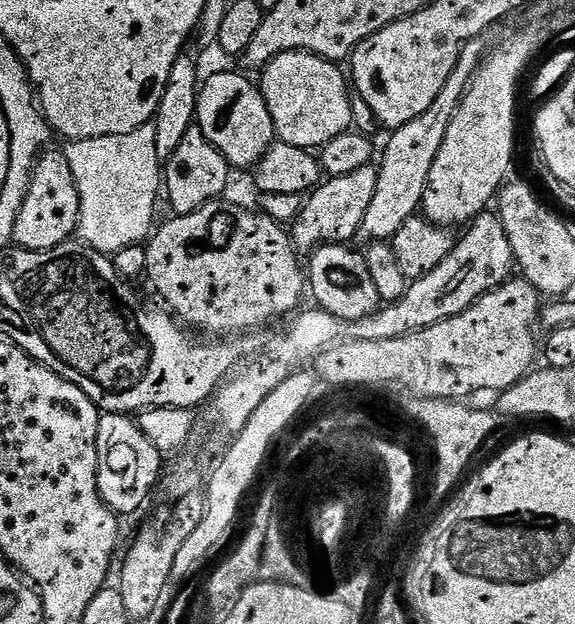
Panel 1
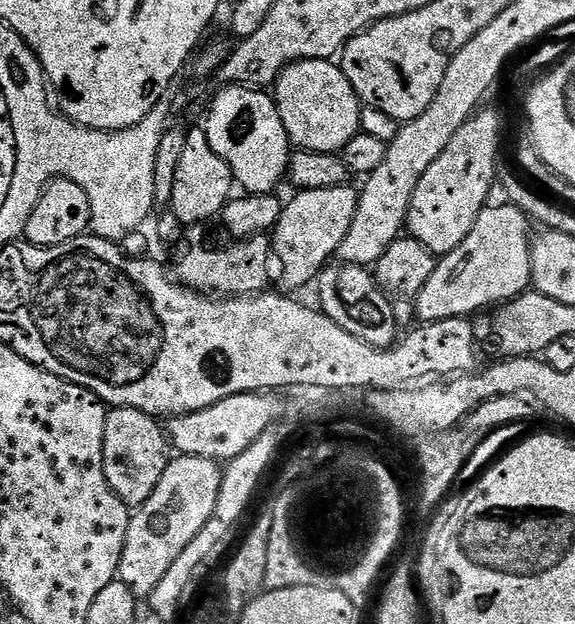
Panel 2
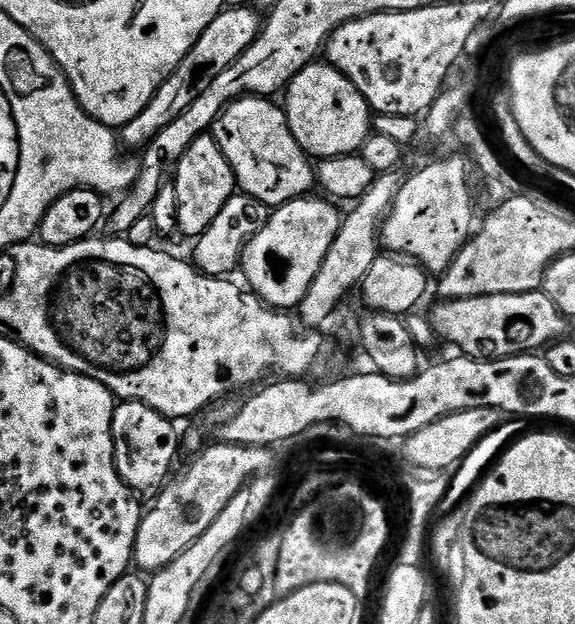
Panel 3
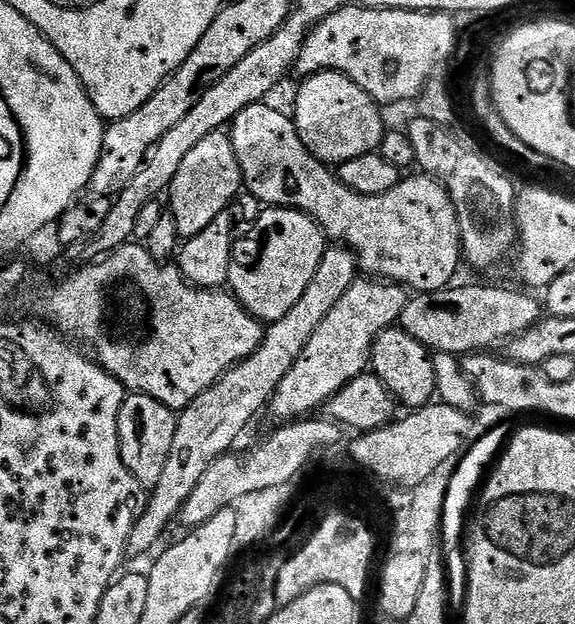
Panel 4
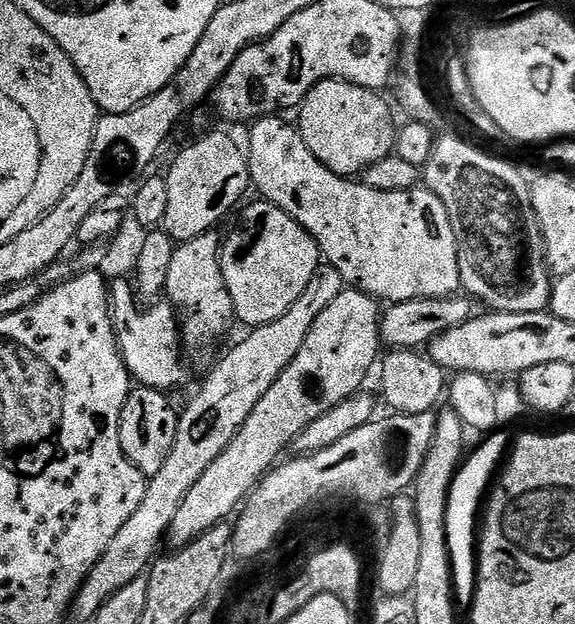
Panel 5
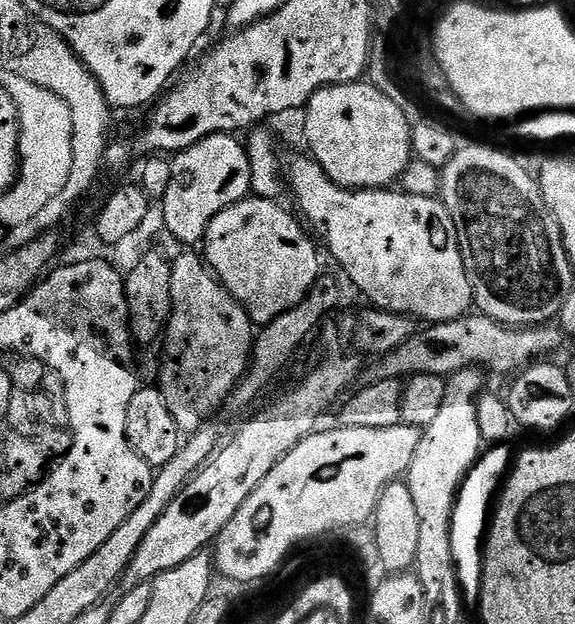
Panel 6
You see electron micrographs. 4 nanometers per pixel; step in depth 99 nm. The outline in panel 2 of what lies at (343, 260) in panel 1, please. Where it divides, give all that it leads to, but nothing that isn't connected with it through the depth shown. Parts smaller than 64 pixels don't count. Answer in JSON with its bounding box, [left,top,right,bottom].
[318,262,398,348]

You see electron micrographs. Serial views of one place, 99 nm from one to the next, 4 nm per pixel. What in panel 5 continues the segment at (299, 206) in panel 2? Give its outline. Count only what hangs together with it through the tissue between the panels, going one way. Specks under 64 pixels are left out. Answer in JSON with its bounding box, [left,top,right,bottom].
[220,198,322,329]

